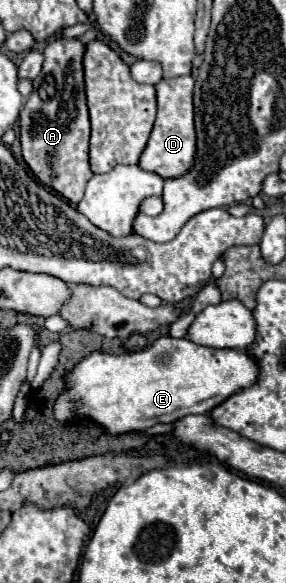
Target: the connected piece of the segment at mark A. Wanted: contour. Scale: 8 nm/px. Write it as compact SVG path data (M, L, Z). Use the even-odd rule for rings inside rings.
M78 38L50 42L44 50L42 72L34 78L34 90L20 112L22 160L44 186L64 196L70 204L82 200L84 188L92 178L88 164L90 122L84 96L82 56L84 44L80 44Z

